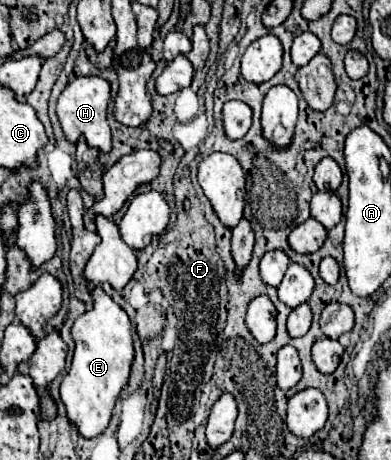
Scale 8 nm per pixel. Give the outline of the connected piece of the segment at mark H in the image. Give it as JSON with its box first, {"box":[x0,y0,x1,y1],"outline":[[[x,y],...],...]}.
{"box":[57,77,111,153],"outline":[[[77,77],[71,81],[57,99],[57,119],[69,143],[77,143],[83,135],[89,147],[99,149],[101,153],[111,151],[111,131],[107,123],[107,103],[111,99],[111,85],[101,77]]]}

